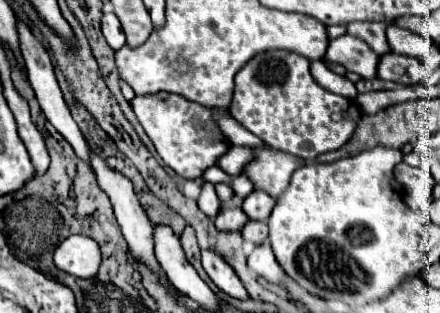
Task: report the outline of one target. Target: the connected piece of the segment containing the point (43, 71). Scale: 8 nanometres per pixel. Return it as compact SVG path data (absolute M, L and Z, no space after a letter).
M17 19L17 35L19 35L19 47L21 47L21 55L25 59L25 67L27 67L27 73L29 73L29 83L31 87L35 89L35 95L39 99L39 105L43 109L43 113L47 115L49 123L71 143L71 147L75 149L75 153L79 155L79 159L85 159L89 163L89 145L83 137L83 133L79 131L75 119L71 117L71 111L63 99L63 93L61 93L61 87L57 83L57 77L55 77L55 67L51 63L51 57L47 53L47 49L43 47L43 43L31 33L29 25L23 21L23 19Z

